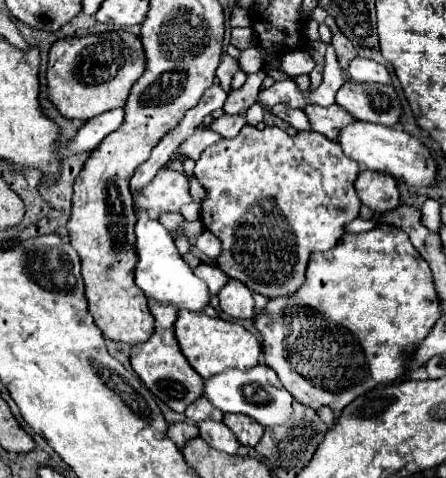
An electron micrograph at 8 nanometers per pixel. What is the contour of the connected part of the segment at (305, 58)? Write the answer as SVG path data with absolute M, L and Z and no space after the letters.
M295 49L295 51L287 51L281 55L279 59L279 67L289 75L289 77L297 77L297 75L309 75L315 69L315 59L311 57L311 53L307 49Z

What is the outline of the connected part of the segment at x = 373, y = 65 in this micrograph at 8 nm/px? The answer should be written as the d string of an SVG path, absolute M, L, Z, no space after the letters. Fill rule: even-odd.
M355 57L349 65L349 75L359 81L359 83L383 83L383 85L391 85L391 75L387 71L385 65L371 61L371 59L363 59L363 57Z

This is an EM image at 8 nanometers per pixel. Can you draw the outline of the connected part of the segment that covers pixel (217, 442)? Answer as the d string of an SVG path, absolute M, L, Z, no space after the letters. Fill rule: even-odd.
M201 421L197 427L199 427L199 437L205 439L207 445L211 445L217 451L235 455L239 443L223 421L219 421L219 423L217 421Z

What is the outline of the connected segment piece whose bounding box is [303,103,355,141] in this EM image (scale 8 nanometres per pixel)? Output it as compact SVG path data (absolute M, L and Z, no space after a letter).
M337 103L331 107L319 107L319 105L309 105L303 109L311 121L311 127L317 133L323 133L327 139L335 141L339 137L339 131L347 125L353 123L355 119L343 111Z

